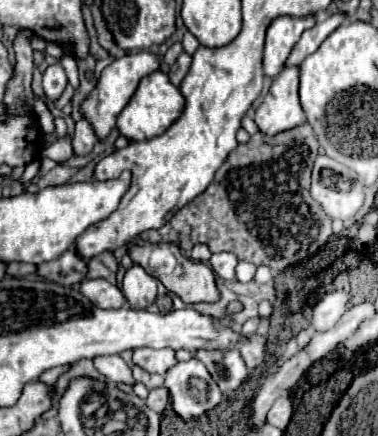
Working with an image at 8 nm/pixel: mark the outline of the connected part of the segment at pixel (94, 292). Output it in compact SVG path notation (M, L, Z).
M88 279L88 281L84 281L80 285L80 293L86 295L98 307L116 309L116 307L126 305L126 299L124 299L122 291L116 285L108 283L106 279Z

